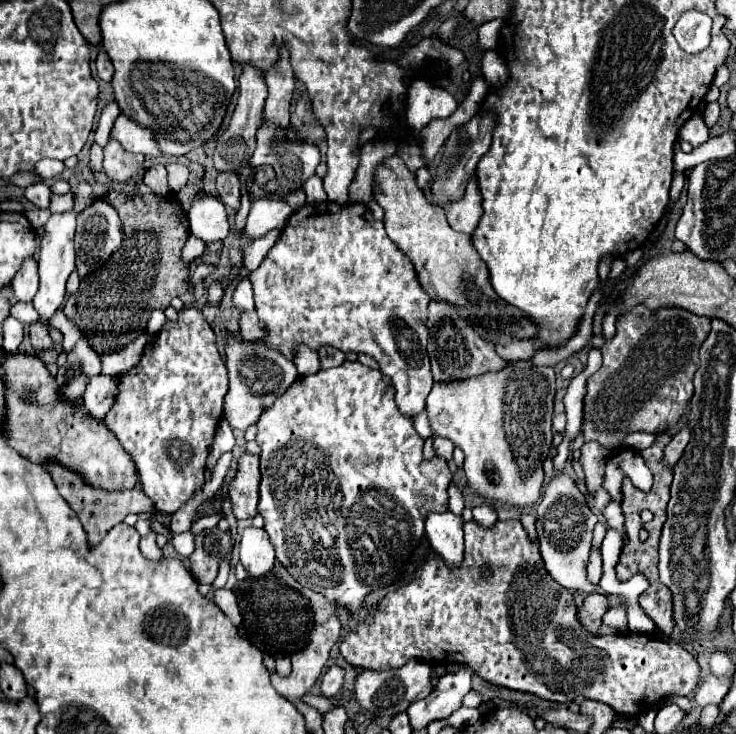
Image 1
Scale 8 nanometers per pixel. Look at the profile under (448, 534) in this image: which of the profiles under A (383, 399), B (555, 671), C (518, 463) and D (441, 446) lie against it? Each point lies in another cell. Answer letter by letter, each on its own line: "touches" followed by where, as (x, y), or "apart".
A: touches (424, 527)
B: touches (463, 551)
C: apart
D: apart

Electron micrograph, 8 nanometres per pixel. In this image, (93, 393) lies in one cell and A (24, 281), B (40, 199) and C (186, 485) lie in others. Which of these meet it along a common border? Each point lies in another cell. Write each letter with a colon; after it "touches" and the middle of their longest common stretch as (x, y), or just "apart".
A: apart
B: apart
C: touches (113, 399)

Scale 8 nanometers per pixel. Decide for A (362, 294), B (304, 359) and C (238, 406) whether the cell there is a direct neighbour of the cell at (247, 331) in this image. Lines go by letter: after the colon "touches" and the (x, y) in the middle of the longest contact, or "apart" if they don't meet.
A: touches (262, 323)
B: apart
C: touches (246, 340)

